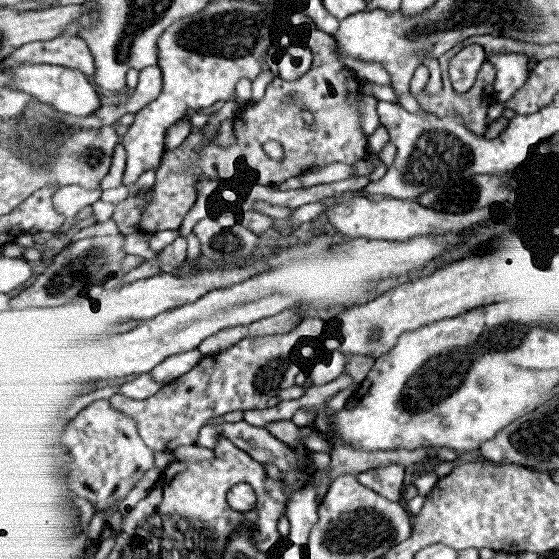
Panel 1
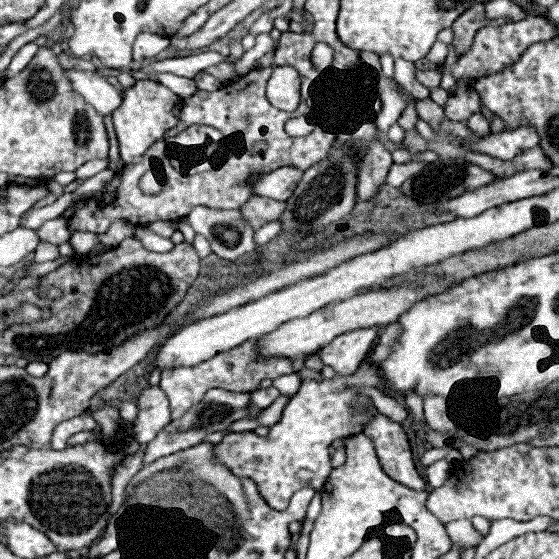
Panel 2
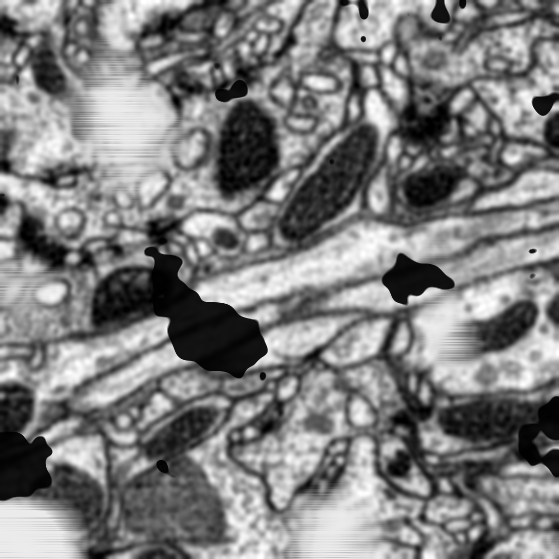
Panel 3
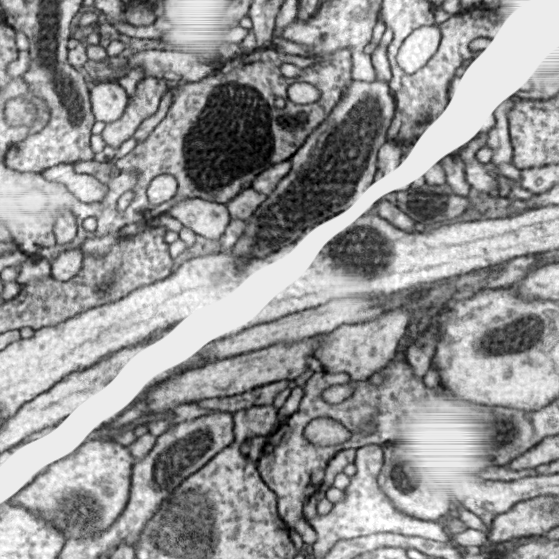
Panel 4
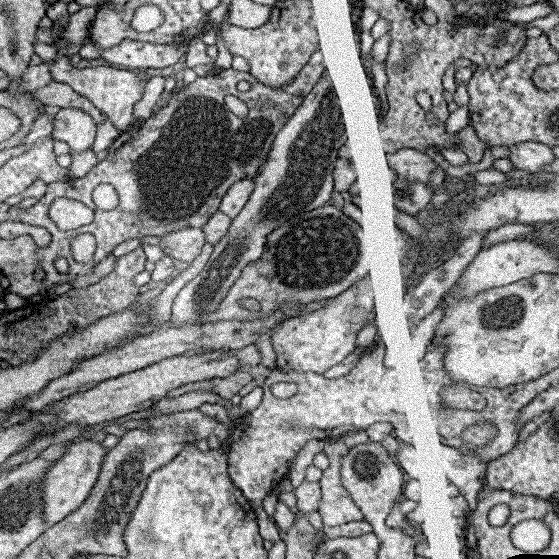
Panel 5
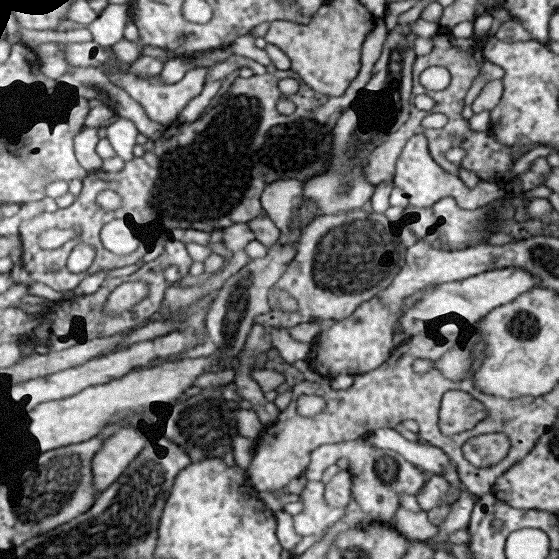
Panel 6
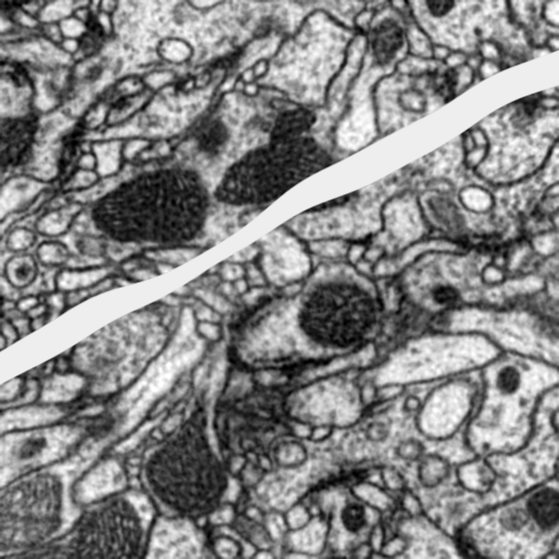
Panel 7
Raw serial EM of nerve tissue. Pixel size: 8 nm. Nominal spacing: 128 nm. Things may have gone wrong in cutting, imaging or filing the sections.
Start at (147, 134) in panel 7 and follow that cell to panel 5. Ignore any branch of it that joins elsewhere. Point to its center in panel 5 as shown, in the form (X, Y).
(115, 92)

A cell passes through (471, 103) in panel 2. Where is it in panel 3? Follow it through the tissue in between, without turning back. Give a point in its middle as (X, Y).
(476, 122)

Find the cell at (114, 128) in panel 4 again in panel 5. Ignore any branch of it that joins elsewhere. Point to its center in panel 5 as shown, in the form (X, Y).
(81, 164)

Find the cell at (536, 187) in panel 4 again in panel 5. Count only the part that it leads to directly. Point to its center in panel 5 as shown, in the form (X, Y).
(532, 157)

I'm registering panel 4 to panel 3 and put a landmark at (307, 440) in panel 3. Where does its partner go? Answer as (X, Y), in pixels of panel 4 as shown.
(314, 448)

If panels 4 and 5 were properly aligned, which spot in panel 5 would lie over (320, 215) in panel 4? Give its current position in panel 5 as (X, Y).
(285, 223)

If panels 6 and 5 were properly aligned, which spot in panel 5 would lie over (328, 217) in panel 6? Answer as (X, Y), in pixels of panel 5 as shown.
(287, 219)

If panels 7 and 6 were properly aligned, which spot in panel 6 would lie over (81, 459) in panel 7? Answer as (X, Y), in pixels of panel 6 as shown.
(109, 429)

